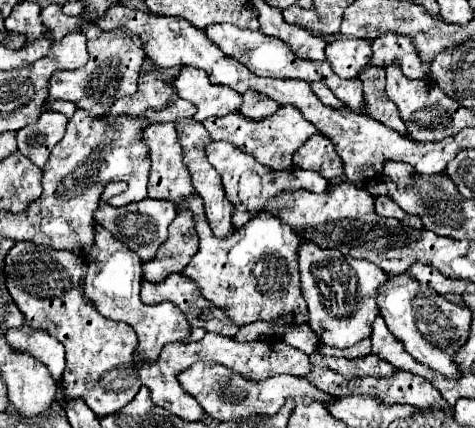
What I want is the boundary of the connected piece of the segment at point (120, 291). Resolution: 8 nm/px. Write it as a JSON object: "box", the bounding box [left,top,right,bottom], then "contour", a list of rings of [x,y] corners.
{"box":[84,226,192,362],"contour":[[[96,226],[96,242],[88,256],[88,274],[84,278],[84,294],[94,302],[96,310],[112,320],[122,320],[134,328],[138,334],[138,348],[134,358],[140,362],[154,362],[160,356],[160,350],[168,342],[182,342],[190,336],[192,326],[176,304],[160,302],[156,306],[148,306],[140,302],[140,274],[142,262],[138,254],[126,248],[120,240],[116,240],[110,232]]]}

